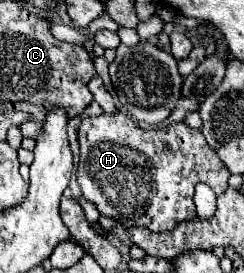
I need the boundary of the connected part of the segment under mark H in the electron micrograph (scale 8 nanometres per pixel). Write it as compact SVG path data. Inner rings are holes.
M102 113L100 117L88 117L82 121L78 129L80 143L80 163L78 163L78 183L82 187L82 195L92 201L98 211L106 217L120 221L124 227L148 227L150 231L166 231L176 223L192 219L194 209L194 187L198 183L206 183L214 189L216 195L228 189L228 167L216 157L216 153L206 145L200 129L190 129L184 123L160 127L154 131L140 129L128 115L124 113Z

